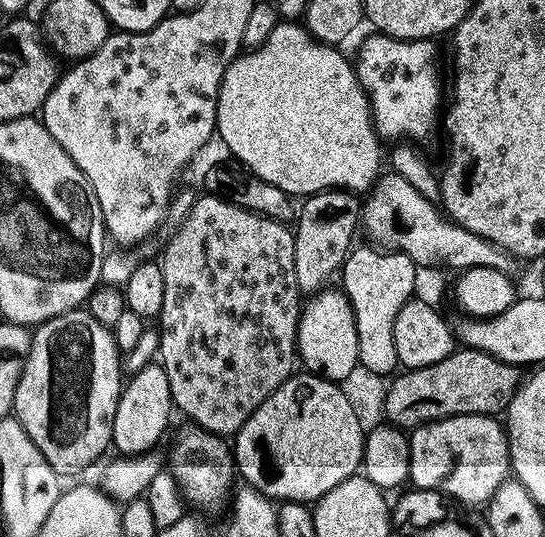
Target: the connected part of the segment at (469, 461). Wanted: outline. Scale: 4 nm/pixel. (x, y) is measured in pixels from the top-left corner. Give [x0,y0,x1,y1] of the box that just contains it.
[409,415,511,509]

